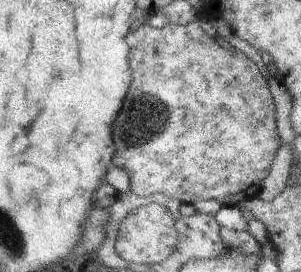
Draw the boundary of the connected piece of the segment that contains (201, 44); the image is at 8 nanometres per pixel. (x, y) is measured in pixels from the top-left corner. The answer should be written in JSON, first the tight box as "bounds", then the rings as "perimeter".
{"bounds":[112,20,281,207],"perimeter":[[[148,20],[136,28],[136,32],[128,34],[130,38],[136,38],[136,44],[130,48],[130,70],[132,70],[132,84],[130,90],[122,102],[122,108],[112,124],[112,140],[114,140],[114,166],[124,170],[130,178],[130,192],[139,197],[152,196],[152,194],[166,194],[168,198],[178,200],[180,204],[194,204],[199,200],[217,200],[220,204],[236,207],[240,202],[259,196],[262,190],[263,180],[270,174],[274,157],[281,147],[278,130],[276,129],[276,104],[270,94],[268,84],[256,63],[239,50],[223,48],[211,36],[200,27],[198,20],[185,25],[168,23],[163,28],[150,25]]]}

